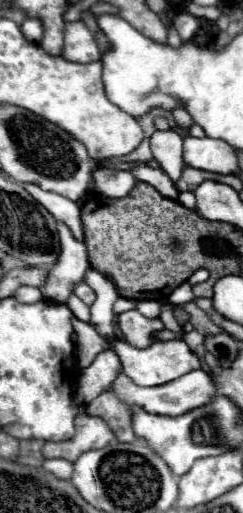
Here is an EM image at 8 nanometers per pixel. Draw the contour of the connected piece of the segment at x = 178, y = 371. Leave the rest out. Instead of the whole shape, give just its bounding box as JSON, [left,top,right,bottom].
[114,340,200,386]

